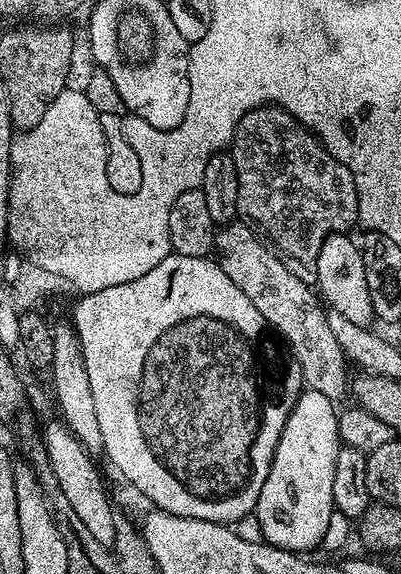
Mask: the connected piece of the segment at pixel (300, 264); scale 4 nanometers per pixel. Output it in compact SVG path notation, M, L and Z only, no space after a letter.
M272 105L257 106L255 110L248 112L242 117L234 133L232 153L236 164L236 176L238 177L238 195L236 196L237 221L244 223L274 253L276 260L280 260L280 264L284 264L284 268L288 268L288 272L292 272L292 276L304 280L307 284L317 283L316 256L320 256L320 244L324 244L324 240L328 236L347 233L351 229L349 226L358 222L358 193L356 192L356 184L354 183L352 172L348 172L348 168L344 164L340 164L340 160L336 160L328 153L325 146L319 142L317 134L307 130L305 126L301 126L287 110L282 110L278 106Z

